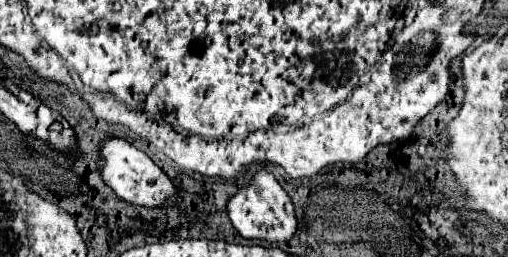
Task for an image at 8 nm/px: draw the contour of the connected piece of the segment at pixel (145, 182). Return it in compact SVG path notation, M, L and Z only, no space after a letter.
M111 139L101 145L99 155L101 155L99 165L101 165L103 181L117 193L119 199L123 199L131 205L155 209L155 207L163 207L165 201L169 201L171 197L177 195L175 183L143 151L135 149L127 141Z

